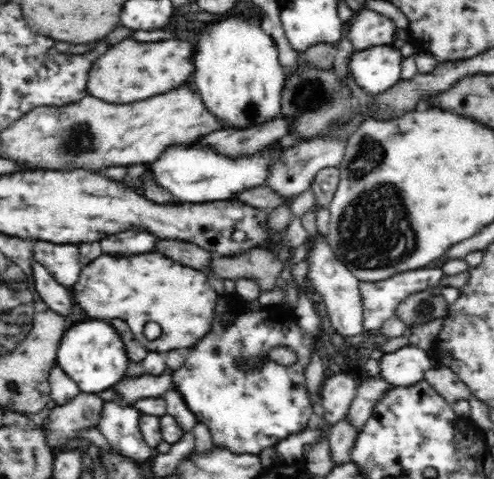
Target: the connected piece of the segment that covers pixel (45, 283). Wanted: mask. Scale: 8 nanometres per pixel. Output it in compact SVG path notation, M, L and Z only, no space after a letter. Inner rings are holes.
M34 262L34 280L36 280L36 290L42 296L42 300L50 306L50 310L66 316L72 312L74 302L72 302L72 294L68 288L60 286L44 266Z

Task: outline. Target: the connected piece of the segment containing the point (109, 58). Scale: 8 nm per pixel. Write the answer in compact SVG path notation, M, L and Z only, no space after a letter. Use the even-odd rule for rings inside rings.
M122 40L120 44L114 44L106 54L102 54L102 60L98 60L98 68L94 68L94 76L90 76L90 94L98 96L100 100L110 100L114 104L128 104L170 92L172 88L185 84L186 80L191 79L194 71L194 52L193 41Z

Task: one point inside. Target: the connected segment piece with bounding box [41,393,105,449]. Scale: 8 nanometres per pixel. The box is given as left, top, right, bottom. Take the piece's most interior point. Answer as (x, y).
(83, 412)

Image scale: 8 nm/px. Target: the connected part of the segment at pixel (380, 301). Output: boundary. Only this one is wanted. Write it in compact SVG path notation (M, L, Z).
M432 266L432 268L419 268L412 272L400 273L396 276L390 277L386 280L378 281L378 284L361 284L359 288L362 295L363 306L363 325L366 331L374 330L374 328L380 328L385 320L388 320L398 305L410 294L415 292L425 291L426 289L438 290L440 280L444 276L440 266Z

